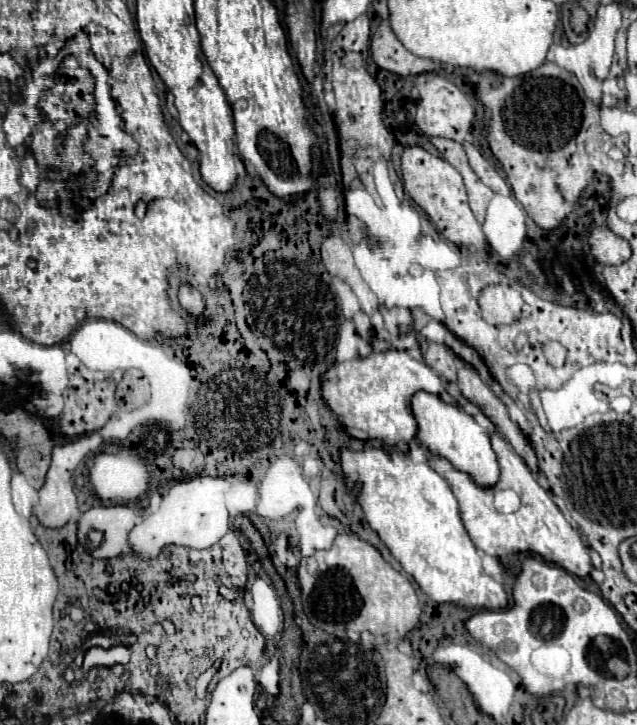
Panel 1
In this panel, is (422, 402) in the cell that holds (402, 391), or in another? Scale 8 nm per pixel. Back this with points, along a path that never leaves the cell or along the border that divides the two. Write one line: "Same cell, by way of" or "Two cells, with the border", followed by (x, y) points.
Two cells, with the border (415, 442), (419, 433), (419, 427), (416, 416), (412, 411), (411, 400), (417, 392), (436, 394), (443, 402), (450, 405), (458, 405)

